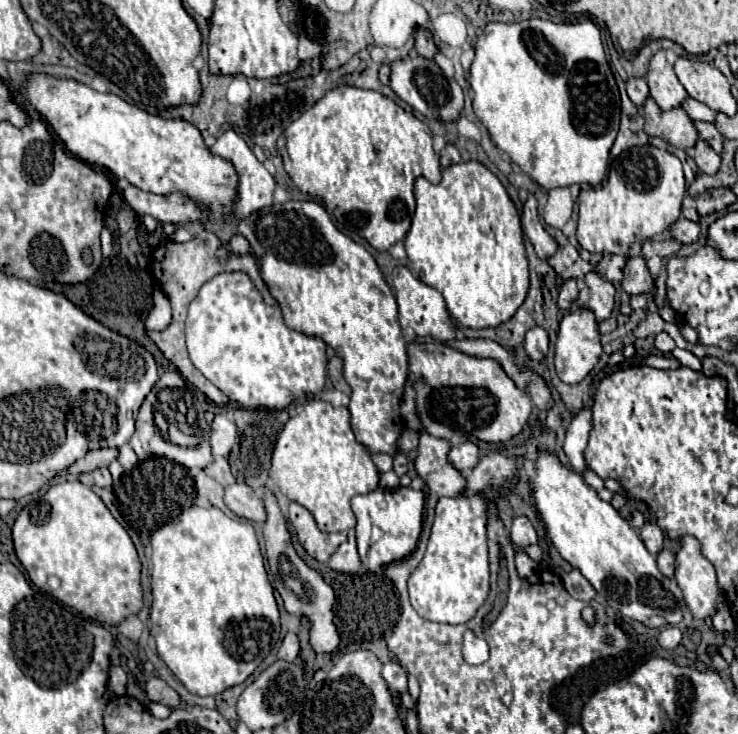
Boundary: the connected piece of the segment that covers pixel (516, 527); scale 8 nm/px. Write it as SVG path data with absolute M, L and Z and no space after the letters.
M516 516L516 518L512 520L510 536L512 536L512 542L514 542L518 548L524 548L524 546L530 546L530 544L536 544L536 542L538 542L536 530L534 530L532 522L530 522L526 516Z

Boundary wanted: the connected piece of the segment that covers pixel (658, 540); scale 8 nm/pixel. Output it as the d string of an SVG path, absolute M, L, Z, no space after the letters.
M646 522L646 524L644 524L644 528L642 528L642 532L640 532L640 538L644 540L644 544L646 544L648 552L652 552L654 556L662 550L664 532L660 530L660 526L658 526L658 524L654 524L654 522Z

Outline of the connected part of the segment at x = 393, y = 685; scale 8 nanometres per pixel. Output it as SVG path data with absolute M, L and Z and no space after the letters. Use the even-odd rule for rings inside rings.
M388 662L384 664L384 670L382 670L382 676L388 684L388 688L392 692L398 692L398 694L404 694L408 688L406 688L406 672L404 668L398 664L398 662Z

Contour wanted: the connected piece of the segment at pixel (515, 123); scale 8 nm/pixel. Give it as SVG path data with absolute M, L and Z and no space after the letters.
M524 20L524 22L514 22L514 24L502 24L502 22L492 22L488 26L484 26L482 34L476 40L476 58L472 62L470 68L470 86L474 90L474 112L480 118L480 122L488 128L488 134L492 138L492 142L510 156L510 160L514 164L518 164L518 168L522 172L526 172L532 180L536 180L542 188L552 190L558 186L572 186L572 184L590 184L590 186L598 186L602 182L602 178L608 170L608 161L610 156L610 148L616 140L618 134L618 126L620 126L620 92L616 86L616 80L612 76L612 70L608 66L606 54L604 54L604 46L602 46L602 36L600 30L590 22L578 22L578 24L554 24L550 20Z

